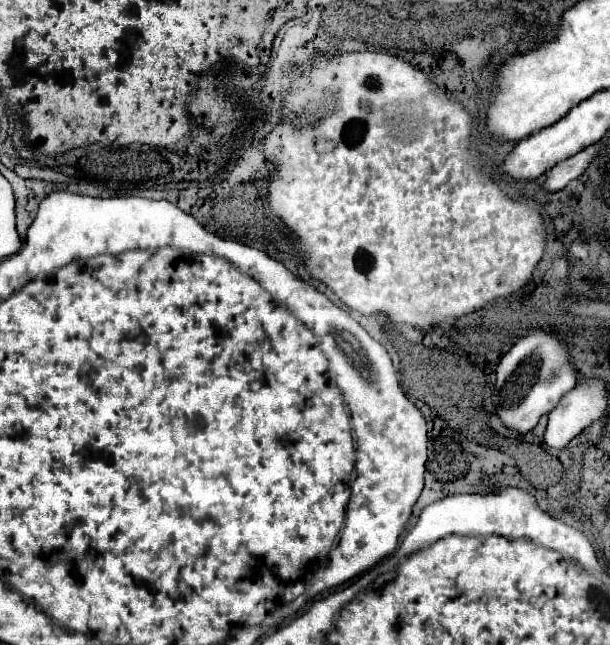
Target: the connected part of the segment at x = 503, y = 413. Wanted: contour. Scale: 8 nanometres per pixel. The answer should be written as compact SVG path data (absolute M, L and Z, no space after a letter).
M534 329L528 337L522 337L498 363L492 403L502 425L514 433L532 431L540 417L550 413L560 399L574 389L576 375L572 361L564 345L548 329Z

